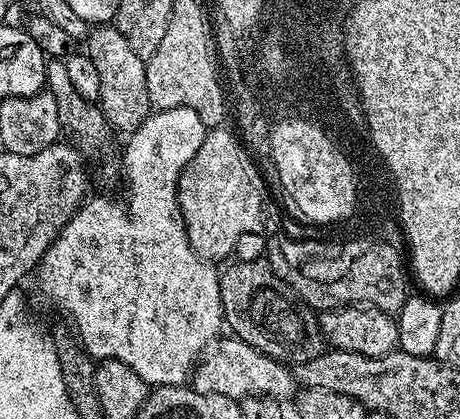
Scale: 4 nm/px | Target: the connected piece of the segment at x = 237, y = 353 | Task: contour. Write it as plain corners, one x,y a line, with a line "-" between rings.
227,335
216,340
199,358
189,385
196,393
216,393
222,397
236,399
244,397
284,399
283,397
291,396
294,398
297,393
295,374
283,365
286,364
267,356
266,353
239,340
238,337

